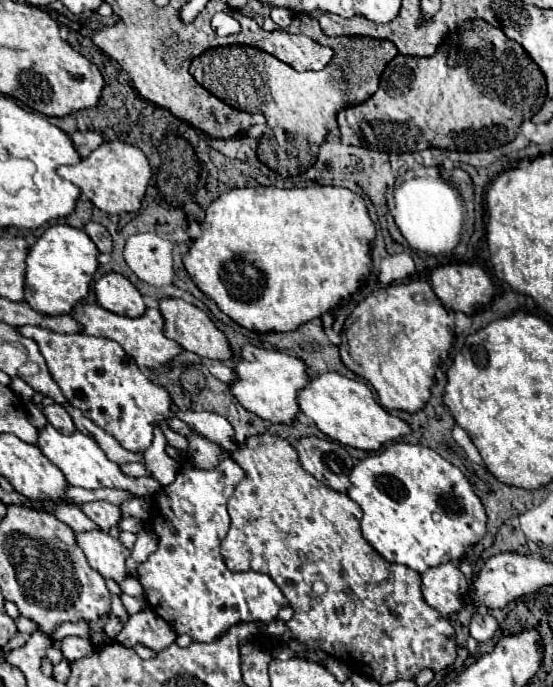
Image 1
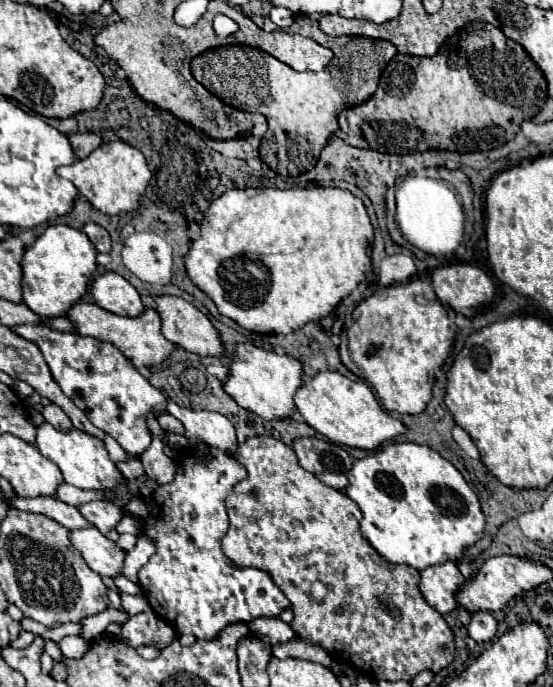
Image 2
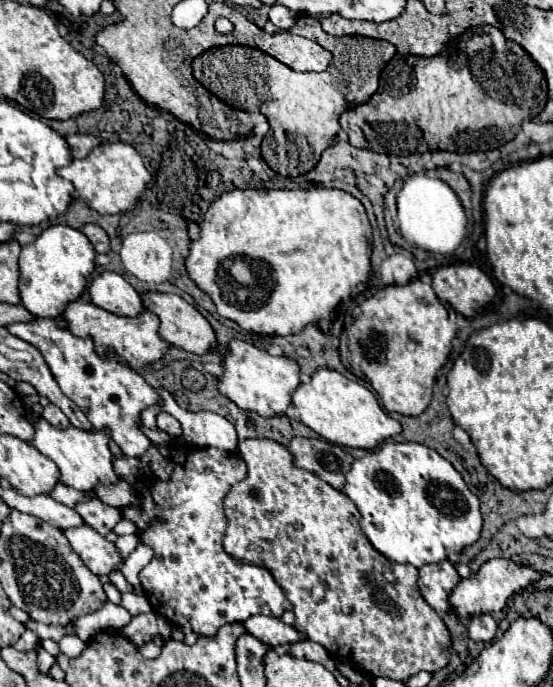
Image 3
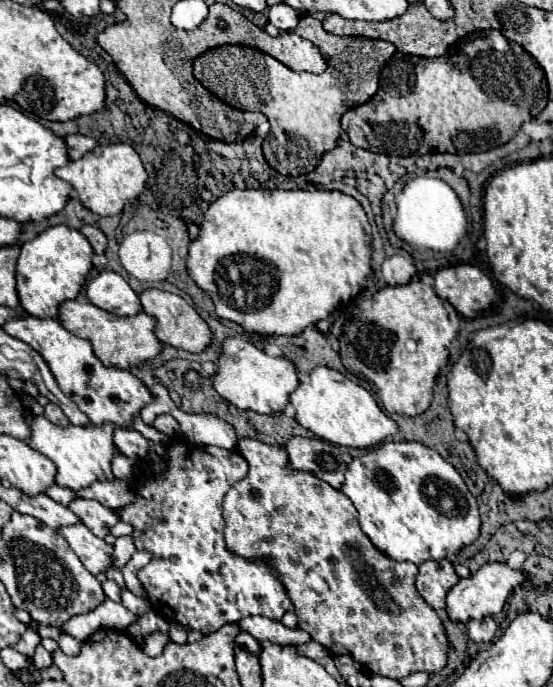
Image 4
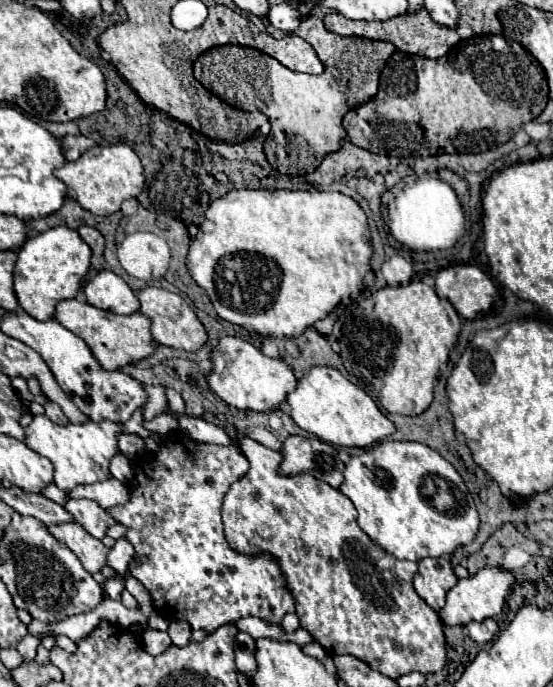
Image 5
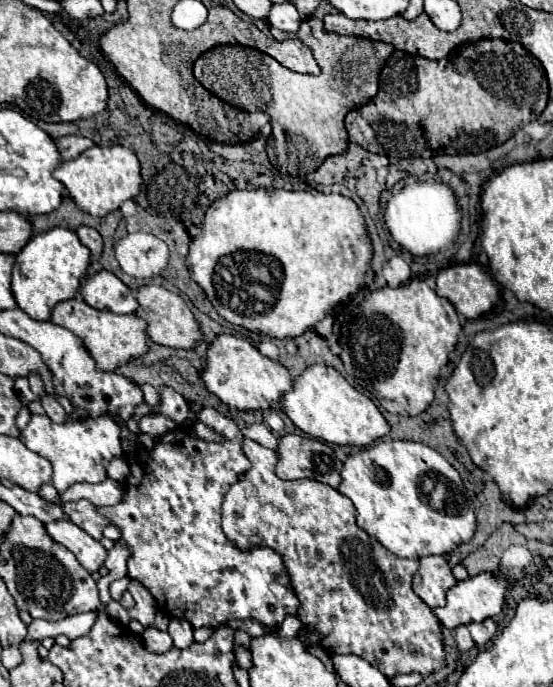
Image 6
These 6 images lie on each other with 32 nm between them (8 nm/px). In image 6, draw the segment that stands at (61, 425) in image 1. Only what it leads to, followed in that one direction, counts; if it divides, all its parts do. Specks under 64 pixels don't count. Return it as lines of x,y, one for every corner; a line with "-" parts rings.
44,394
40,404
42,404
42,408
46,410
46,416
48,416
52,422
56,422
56,424
66,422
66,412
64,412
64,408
62,408
62,406
52,398
52,396

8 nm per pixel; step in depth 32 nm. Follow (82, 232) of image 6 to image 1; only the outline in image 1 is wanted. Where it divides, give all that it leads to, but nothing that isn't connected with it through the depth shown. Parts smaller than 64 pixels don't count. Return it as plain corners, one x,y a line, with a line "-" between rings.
88,222
84,226
84,232
90,236
90,240
98,246
100,252
110,252
112,250
112,238
110,238
110,232
98,224
98,222

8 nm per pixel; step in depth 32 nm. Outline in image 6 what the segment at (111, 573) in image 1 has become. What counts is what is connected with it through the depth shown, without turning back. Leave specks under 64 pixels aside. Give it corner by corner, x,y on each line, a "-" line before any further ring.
48,522
44,526
46,526
48,534
58,544
64,544
88,572
98,572
98,568
104,564
106,548
98,540
94,540
90,534
86,534
82,528
78,528
76,524

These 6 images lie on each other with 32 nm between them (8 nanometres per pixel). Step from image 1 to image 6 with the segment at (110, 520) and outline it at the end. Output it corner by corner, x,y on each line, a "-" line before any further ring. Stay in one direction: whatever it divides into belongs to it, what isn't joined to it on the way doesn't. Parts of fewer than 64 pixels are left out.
78,500
78,502
64,504
64,512
70,522
74,522
82,530
86,530
96,540
100,540
104,528
110,526
110,520
106,520
106,516
102,516
98,512
98,508
94,504
90,504
90,500

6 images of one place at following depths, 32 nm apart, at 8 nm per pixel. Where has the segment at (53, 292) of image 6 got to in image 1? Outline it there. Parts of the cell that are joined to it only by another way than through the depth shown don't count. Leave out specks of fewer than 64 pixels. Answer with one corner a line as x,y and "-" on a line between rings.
56,224
50,226
30,248
26,258
26,302
48,316
70,314
74,304
88,296
92,276
98,270
98,248
84,230

